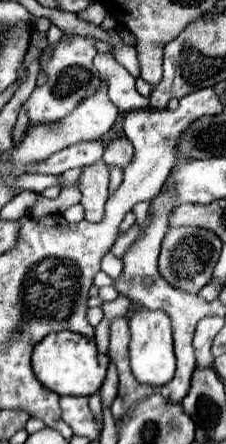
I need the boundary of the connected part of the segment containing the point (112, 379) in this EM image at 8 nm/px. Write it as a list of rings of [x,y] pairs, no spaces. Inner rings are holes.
[[[111,363],[111,365],[109,365],[109,371],[107,371],[107,379],[105,379],[105,383],[103,383],[101,391],[99,391],[99,395],[101,395],[101,405],[103,405],[103,407],[111,407],[111,403],[113,403],[115,397],[117,397],[117,387],[119,387],[117,367],[115,367],[115,363]]]

